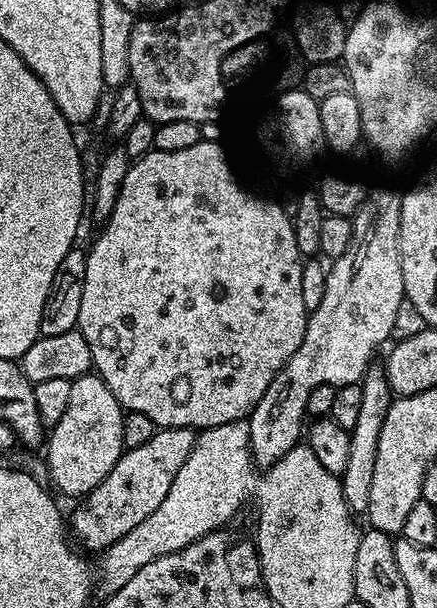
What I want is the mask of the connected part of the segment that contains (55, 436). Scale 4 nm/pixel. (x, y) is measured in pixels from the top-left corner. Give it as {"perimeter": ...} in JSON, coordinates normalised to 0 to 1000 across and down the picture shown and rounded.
{"perimeter":[[[220,612],[167,623],[162,664],[153,664],[153,678],[144,678],[135,697],[126,697],[108,714],[112,786],[121,791],[119,804],[133,814],[140,811],[183,821],[208,811],[238,789],[245,776],[263,770],[288,738],[281,711],[286,684],[288,676],[279,674],[272,658],[254,651],[254,638],[245,638]]]}

